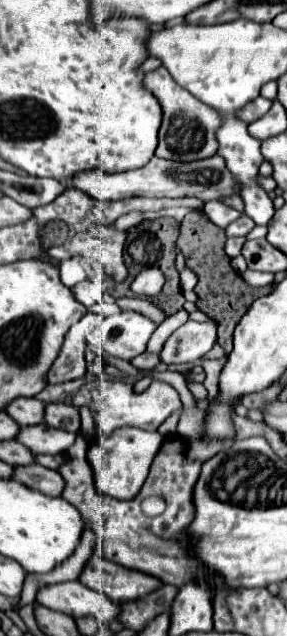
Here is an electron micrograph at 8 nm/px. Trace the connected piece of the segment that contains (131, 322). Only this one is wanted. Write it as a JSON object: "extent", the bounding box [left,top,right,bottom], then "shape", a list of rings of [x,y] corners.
{"extent":[99,310,157,362],"shape":[[[123,310],[101,322],[99,344],[109,356],[131,362],[147,350],[147,342],[155,330],[157,324],[147,316]]]}

